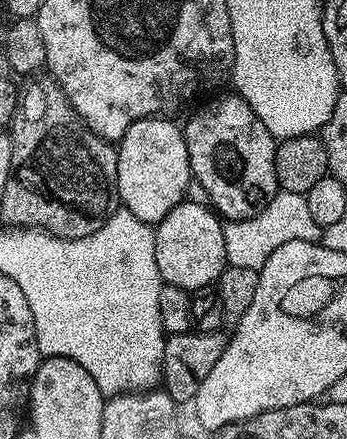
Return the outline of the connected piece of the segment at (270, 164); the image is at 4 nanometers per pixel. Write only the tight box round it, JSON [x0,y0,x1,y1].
[184,93,280,221]

